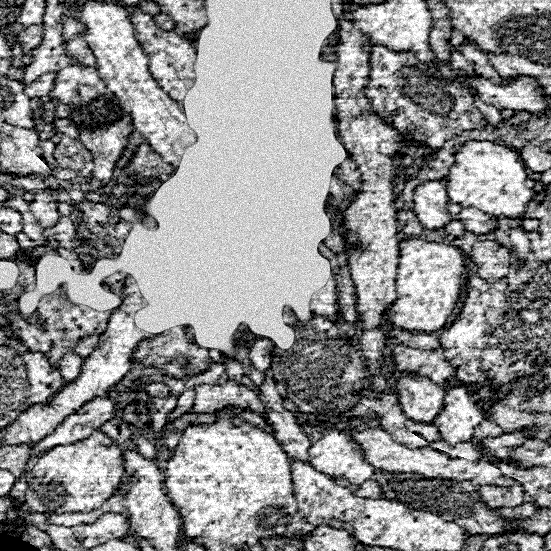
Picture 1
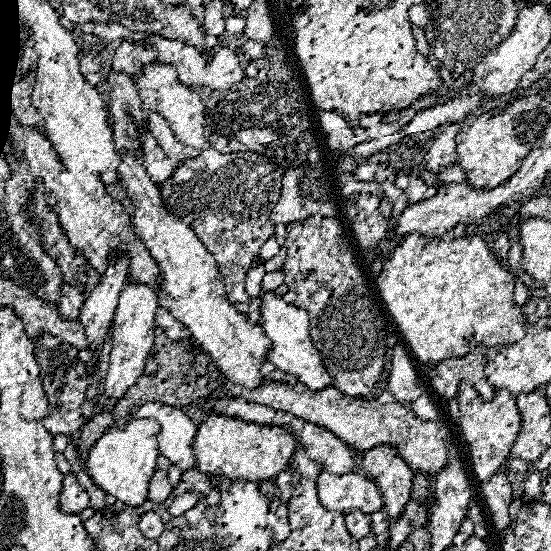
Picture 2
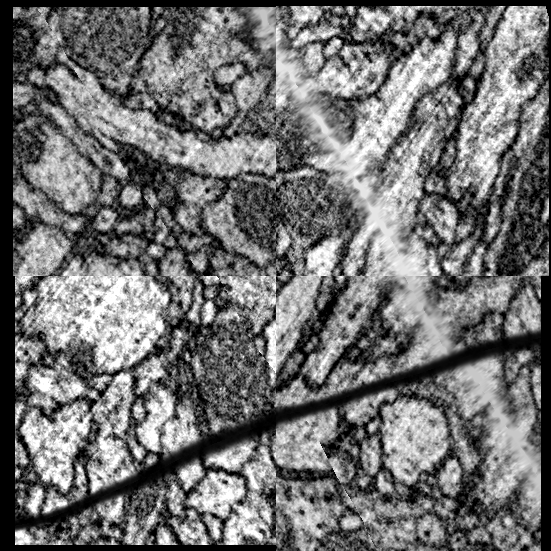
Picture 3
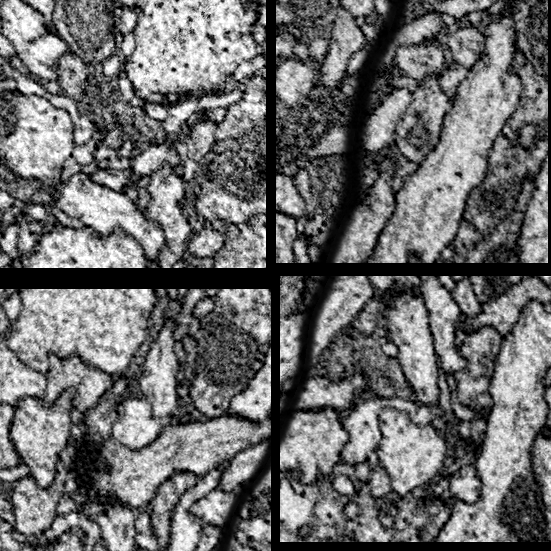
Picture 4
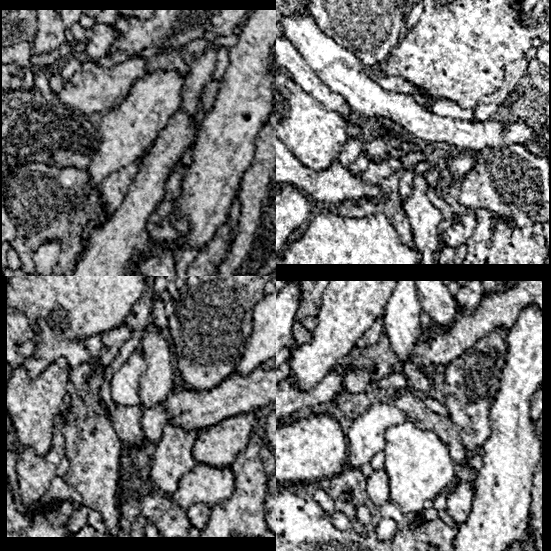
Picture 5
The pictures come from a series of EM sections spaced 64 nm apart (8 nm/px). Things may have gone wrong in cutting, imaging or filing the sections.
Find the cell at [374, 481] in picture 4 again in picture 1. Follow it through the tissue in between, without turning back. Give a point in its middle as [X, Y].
[476, 220]

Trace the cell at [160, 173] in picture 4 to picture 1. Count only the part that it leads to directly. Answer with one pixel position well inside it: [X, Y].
[209, 398]

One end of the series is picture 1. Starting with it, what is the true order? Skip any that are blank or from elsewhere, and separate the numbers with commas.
1, 3, 5, 2, 4

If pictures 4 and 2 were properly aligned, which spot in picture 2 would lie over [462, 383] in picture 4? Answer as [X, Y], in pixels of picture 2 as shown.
[75, 395]

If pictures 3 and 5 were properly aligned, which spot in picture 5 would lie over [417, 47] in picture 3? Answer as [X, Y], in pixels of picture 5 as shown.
[156, 63]

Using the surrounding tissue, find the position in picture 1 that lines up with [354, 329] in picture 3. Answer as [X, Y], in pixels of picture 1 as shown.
[333, 199]

